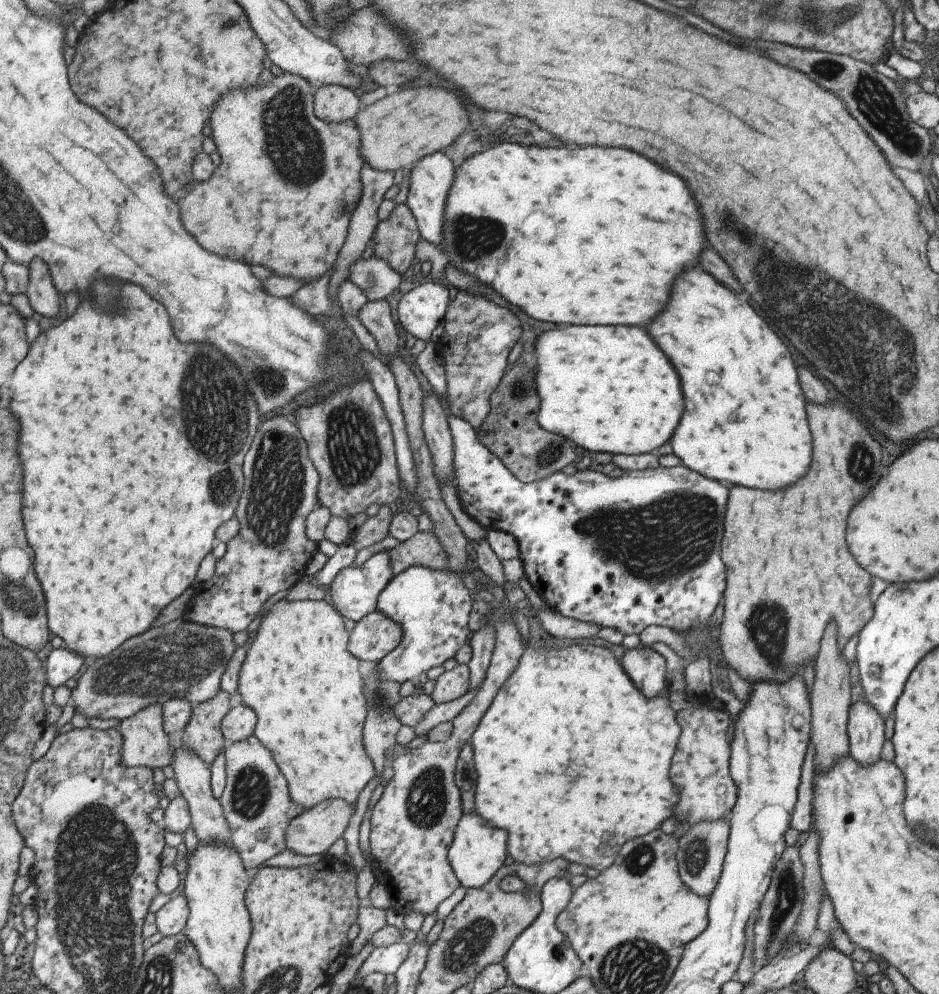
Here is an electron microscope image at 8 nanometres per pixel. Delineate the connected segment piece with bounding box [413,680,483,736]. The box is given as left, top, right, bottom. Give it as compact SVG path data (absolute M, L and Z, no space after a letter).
M483 680L477 686L470 688L465 694L459 696L459 698L454 698L453 700L449 700L449 702L441 702L441 704L434 702L433 708L421 718L421 722L417 726L413 727L414 736L428 733L431 728L439 723L452 721L460 710L471 702L482 684Z

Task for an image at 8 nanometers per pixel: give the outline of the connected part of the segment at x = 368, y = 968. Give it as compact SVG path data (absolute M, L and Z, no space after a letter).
M402 940L384 947L374 948L357 969L356 976L361 978L371 972L393 975L407 953L408 944Z

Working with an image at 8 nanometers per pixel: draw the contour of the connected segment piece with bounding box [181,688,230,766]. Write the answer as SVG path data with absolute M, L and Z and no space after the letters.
M219 688L209 700L192 705L182 728L181 747L193 751L207 766L227 744L220 731L220 722L230 709L228 698L228 693Z

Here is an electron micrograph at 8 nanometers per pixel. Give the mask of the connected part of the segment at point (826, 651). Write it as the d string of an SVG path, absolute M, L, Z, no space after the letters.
M833 621L825 626L819 652L814 663L814 679L812 683L810 700L810 736L815 747L814 772L829 768L835 757L848 754L848 738L846 731L847 713L852 703L855 691L849 684L849 663L840 653L837 646L835 624Z

